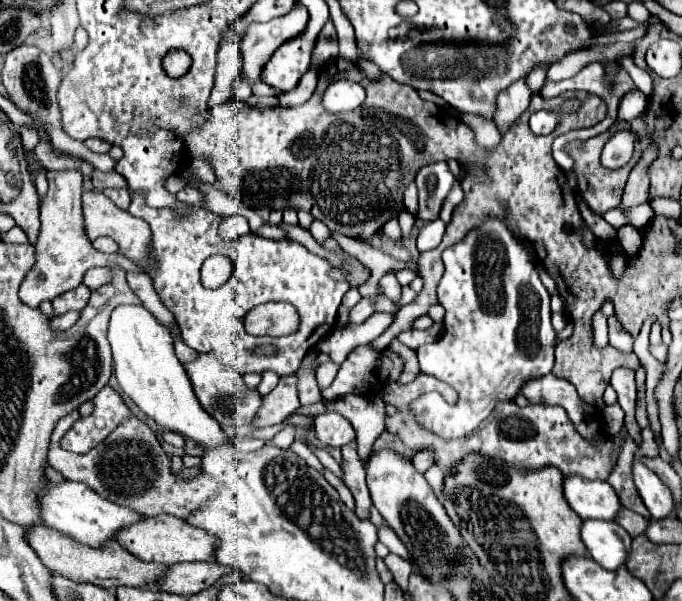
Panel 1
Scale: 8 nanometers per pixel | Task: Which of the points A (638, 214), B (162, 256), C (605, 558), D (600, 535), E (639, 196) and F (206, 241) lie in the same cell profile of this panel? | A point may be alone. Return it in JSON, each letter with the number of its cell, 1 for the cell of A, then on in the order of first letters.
{"A":1,"B":2,"C":3,"D":3,"E":4,"F":2}

